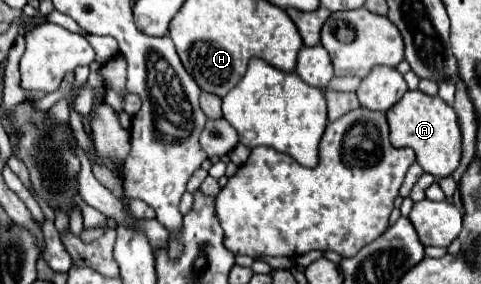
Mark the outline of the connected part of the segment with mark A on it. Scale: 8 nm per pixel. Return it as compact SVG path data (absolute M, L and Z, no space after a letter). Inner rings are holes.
M407 91L391 111L387 111L391 127L391 143L395 147L411 147L417 155L417 163L425 173L435 177L451 175L461 159L461 127L451 105L447 105L439 95L431 97L417 91Z

